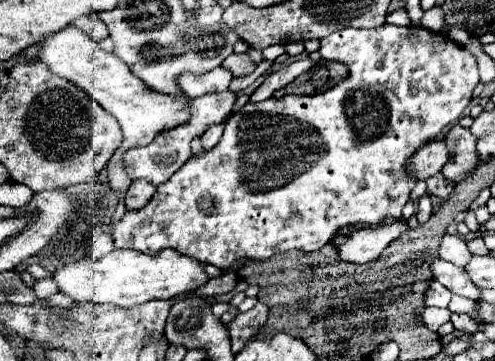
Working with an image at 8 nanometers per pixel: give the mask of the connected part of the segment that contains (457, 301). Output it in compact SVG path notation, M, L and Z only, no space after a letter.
M454 295L454 297L450 299L448 309L450 309L452 313L466 313L466 315L470 315L470 317L472 317L472 313L474 313L474 307L476 307L476 305L478 305L476 301L470 301L470 299L466 299L466 297Z

